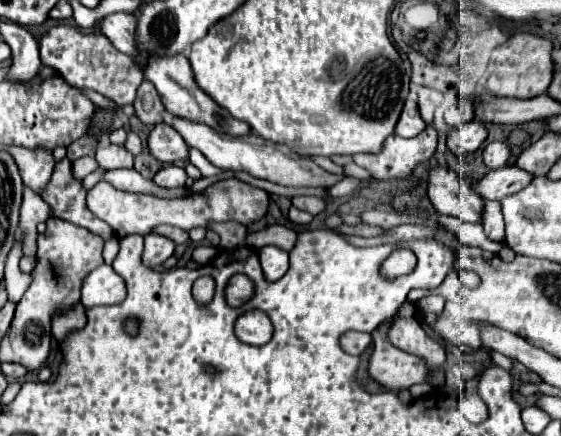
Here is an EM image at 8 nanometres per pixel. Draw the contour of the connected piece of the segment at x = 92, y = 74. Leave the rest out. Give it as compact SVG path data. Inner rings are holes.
M54 26L40 40L40 60L42 64L54 68L72 86L96 90L112 98L118 106L132 104L136 90L142 82L142 70L134 66L130 56L114 50L106 36L94 36L92 32L78 30L76 26Z

